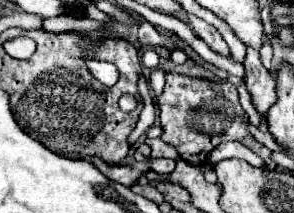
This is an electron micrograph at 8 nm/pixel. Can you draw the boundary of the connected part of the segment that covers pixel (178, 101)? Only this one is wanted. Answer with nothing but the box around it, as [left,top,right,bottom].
[157,72,276,171]

